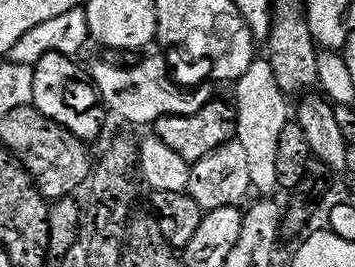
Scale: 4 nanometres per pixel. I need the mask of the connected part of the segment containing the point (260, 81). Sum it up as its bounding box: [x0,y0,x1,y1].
[233,58,289,198]

